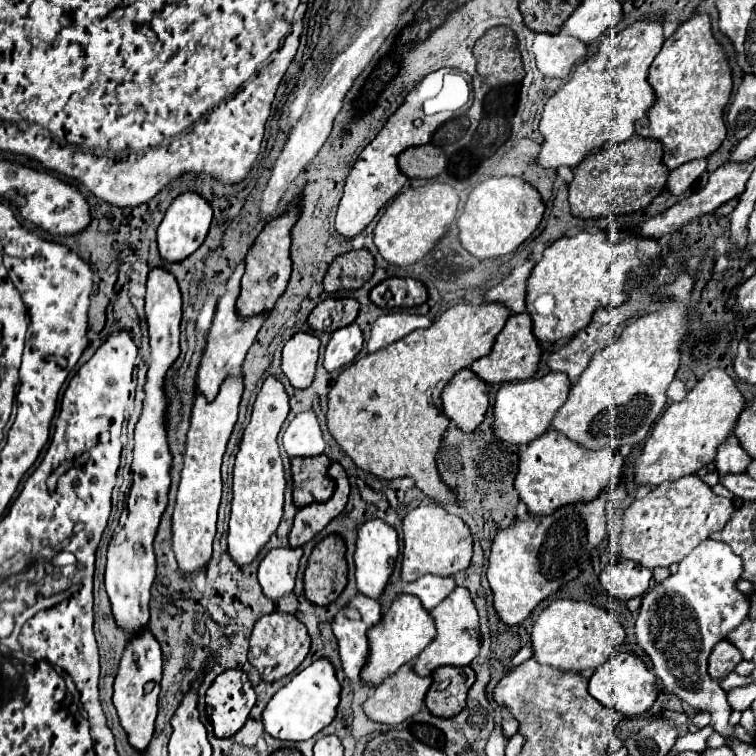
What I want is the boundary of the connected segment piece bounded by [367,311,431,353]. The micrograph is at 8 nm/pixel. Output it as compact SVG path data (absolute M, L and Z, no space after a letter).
M405 311L385 313L371 327L371 337L367 341L369 353L375 353L375 351L403 339L411 331L423 329L429 325L431 325L431 319L427 319L425 315L415 315L415 313L405 313Z

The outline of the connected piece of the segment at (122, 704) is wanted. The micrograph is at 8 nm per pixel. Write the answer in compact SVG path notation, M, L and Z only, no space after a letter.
M145 629L141 635L133 637L127 643L115 677L115 693L113 693L113 705L117 709L119 723L127 733L129 745L139 753L145 753L153 737L157 701L159 701L159 681L161 681L161 649L155 637Z

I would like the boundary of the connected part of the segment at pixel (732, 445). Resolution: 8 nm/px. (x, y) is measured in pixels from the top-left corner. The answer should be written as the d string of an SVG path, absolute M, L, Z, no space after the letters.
M731 433L727 437L727 441L723 441L717 447L715 453L715 469L719 475L735 475L735 473L743 473L745 467L749 465L751 457L745 453L745 449L741 449L737 437Z

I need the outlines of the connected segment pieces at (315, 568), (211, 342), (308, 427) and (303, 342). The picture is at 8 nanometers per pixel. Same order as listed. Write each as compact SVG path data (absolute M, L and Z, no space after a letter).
M327 535L307 559L303 595L315 605L329 605L347 585L345 543L339 535Z
M243 263L237 265L233 275L229 277L227 291L217 303L217 311L215 311L215 317L213 317L213 327L211 327L211 331L207 335L207 345L205 345L205 351L203 351L203 357L201 357L201 365L199 365L199 371L197 371L197 389L199 389L199 393L203 397L207 397L207 401L215 399L215 395L219 393L221 383L229 375L239 373L239 369L243 365L243 359L245 359L245 353L253 345L255 335L257 335L257 331L261 329L261 325L265 321L265 315L255 315L255 317L249 317L249 319L241 319L237 315L235 301L237 301L239 291L241 291L239 289L241 277L243 277Z
M313 411L299 413L283 433L283 447L289 457L313 457L321 455L325 441Z
M311 333L293 335L283 347L283 373L297 389L305 389L313 383L319 339Z

